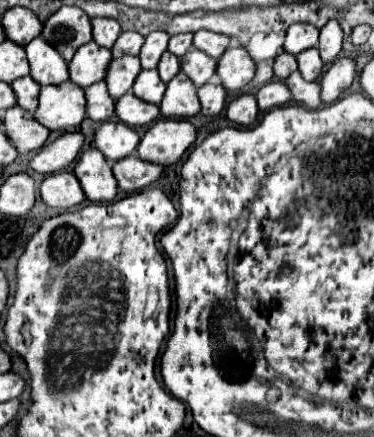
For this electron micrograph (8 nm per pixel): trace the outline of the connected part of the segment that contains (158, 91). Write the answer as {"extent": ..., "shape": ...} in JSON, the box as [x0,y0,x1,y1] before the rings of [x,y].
{"extent":[133,70,165,104],"shape":[[[141,70],[133,84],[133,94],[143,102],[159,104],[165,94],[165,84],[159,78],[157,70]]]}

